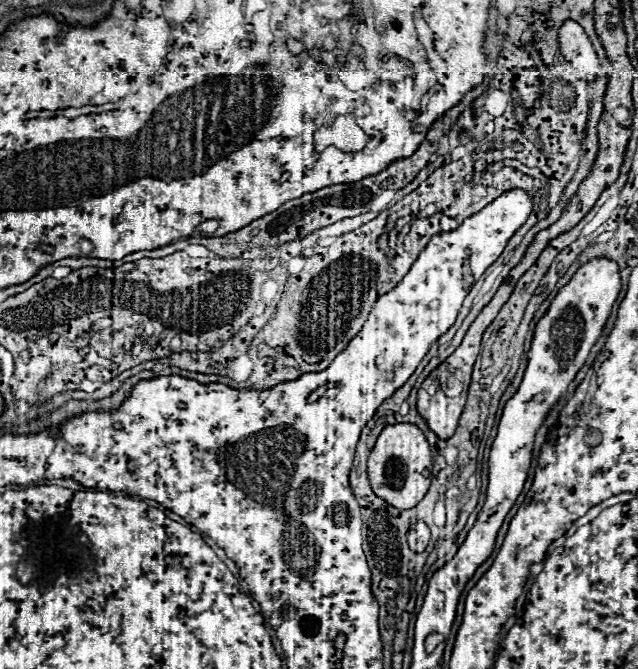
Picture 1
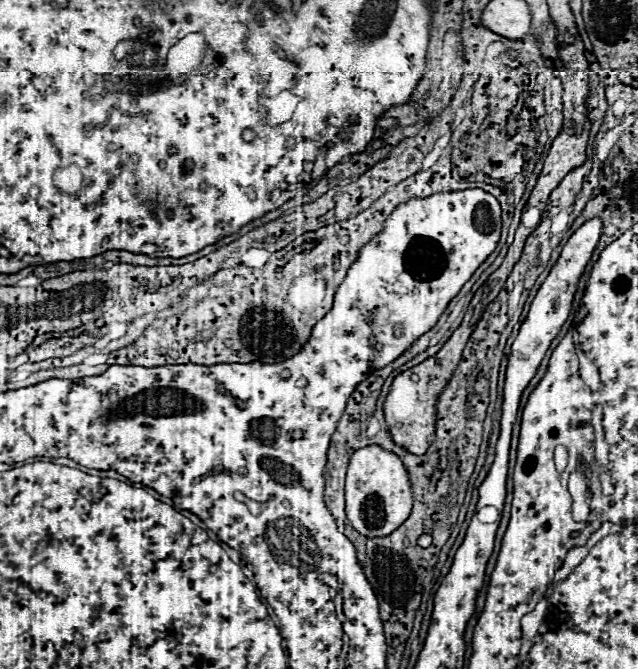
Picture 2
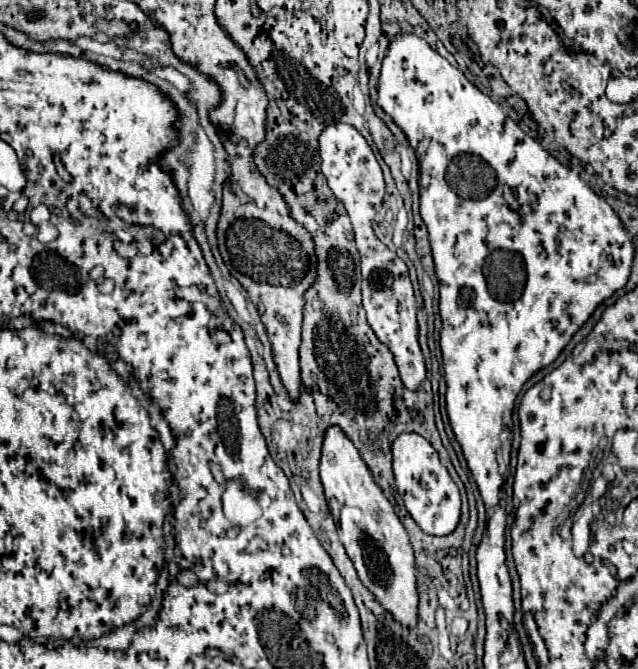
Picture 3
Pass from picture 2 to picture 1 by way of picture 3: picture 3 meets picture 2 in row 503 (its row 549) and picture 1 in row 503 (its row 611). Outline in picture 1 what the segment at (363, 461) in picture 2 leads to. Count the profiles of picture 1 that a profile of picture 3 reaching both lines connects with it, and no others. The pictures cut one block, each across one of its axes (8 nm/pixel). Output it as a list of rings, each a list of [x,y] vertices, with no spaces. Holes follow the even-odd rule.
[[[414,424],[386,426],[368,458],[368,480],[372,492],[398,510],[414,508],[428,492],[432,480],[430,446],[422,430]]]

